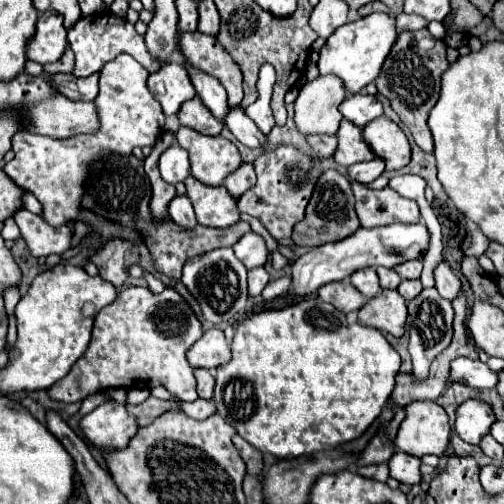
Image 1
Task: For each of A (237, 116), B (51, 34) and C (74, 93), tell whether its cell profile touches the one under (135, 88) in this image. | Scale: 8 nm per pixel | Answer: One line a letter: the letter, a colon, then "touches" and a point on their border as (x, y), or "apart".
A: apart
B: apart
C: touches (98, 86)

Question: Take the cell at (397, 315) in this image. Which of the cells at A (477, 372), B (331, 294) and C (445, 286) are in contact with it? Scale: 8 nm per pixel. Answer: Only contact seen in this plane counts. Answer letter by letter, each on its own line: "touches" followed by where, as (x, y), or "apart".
A: apart
B: touches (361, 306)
C: apart

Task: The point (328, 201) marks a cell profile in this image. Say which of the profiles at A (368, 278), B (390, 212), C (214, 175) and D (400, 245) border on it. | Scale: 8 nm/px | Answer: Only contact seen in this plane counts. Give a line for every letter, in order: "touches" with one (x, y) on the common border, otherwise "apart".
A: apart
B: touches (354, 204)
C: apart
D: touches (333, 241)

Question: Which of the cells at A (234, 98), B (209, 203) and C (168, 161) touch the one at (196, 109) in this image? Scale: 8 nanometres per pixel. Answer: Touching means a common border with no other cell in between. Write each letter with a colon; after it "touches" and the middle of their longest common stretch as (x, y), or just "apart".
A: apart
B: apart
C: apart

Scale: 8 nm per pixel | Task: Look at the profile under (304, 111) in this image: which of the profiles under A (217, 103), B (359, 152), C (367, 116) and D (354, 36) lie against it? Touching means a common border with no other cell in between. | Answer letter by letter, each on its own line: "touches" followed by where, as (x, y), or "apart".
A: apart
B: touches (339, 126)
C: touches (339, 106)
D: touches (337, 77)

